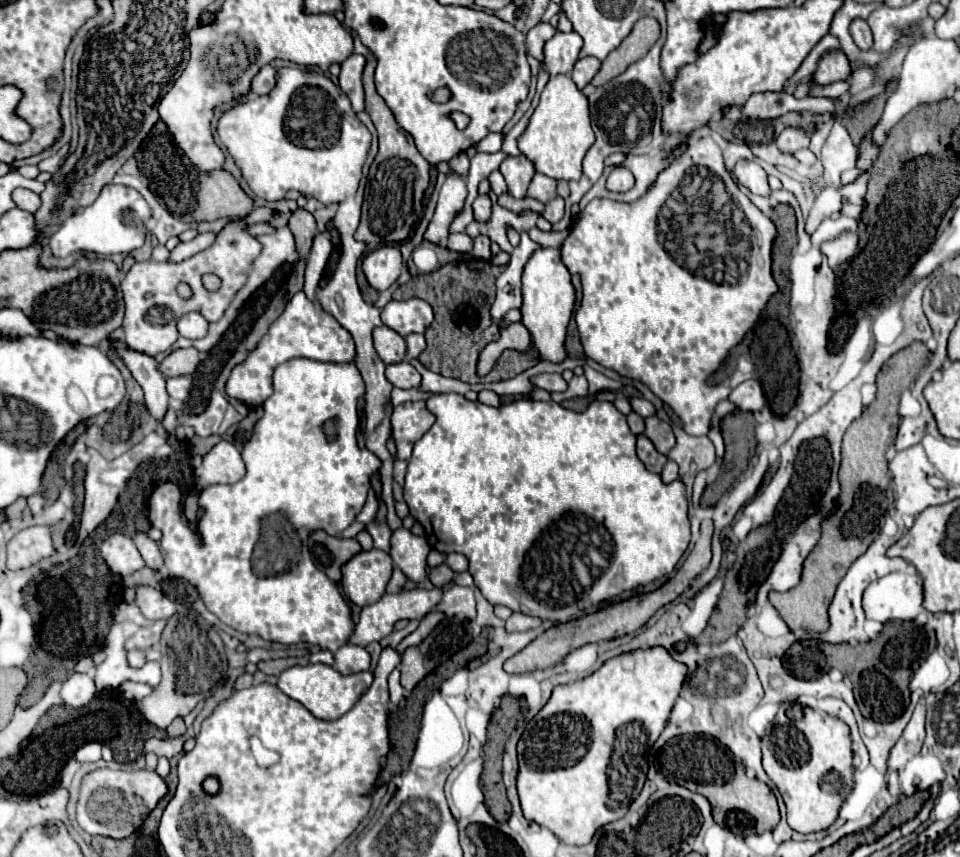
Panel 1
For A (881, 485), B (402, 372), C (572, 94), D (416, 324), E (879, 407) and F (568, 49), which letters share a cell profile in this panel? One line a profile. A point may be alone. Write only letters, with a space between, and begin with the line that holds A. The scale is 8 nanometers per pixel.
A E
B
C
D
F

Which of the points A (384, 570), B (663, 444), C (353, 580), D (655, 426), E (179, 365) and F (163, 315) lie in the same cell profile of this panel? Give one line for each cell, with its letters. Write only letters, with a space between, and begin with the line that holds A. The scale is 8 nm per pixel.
A C
B D
E
F

